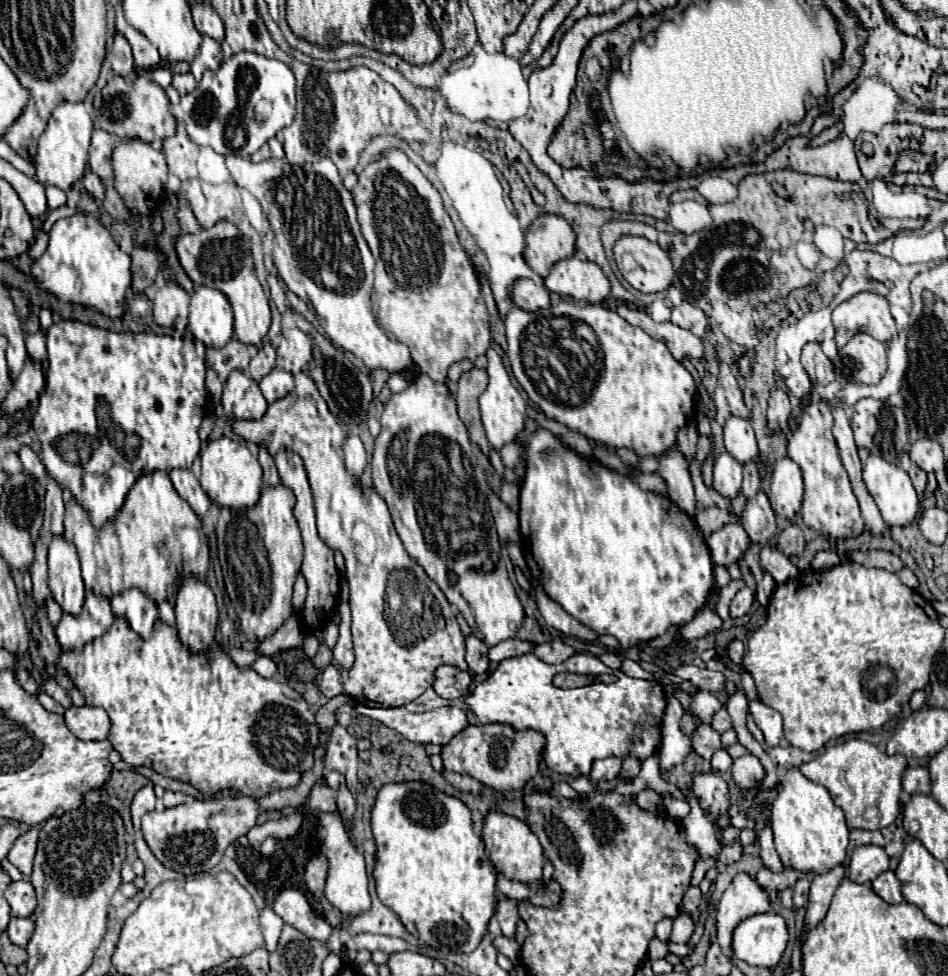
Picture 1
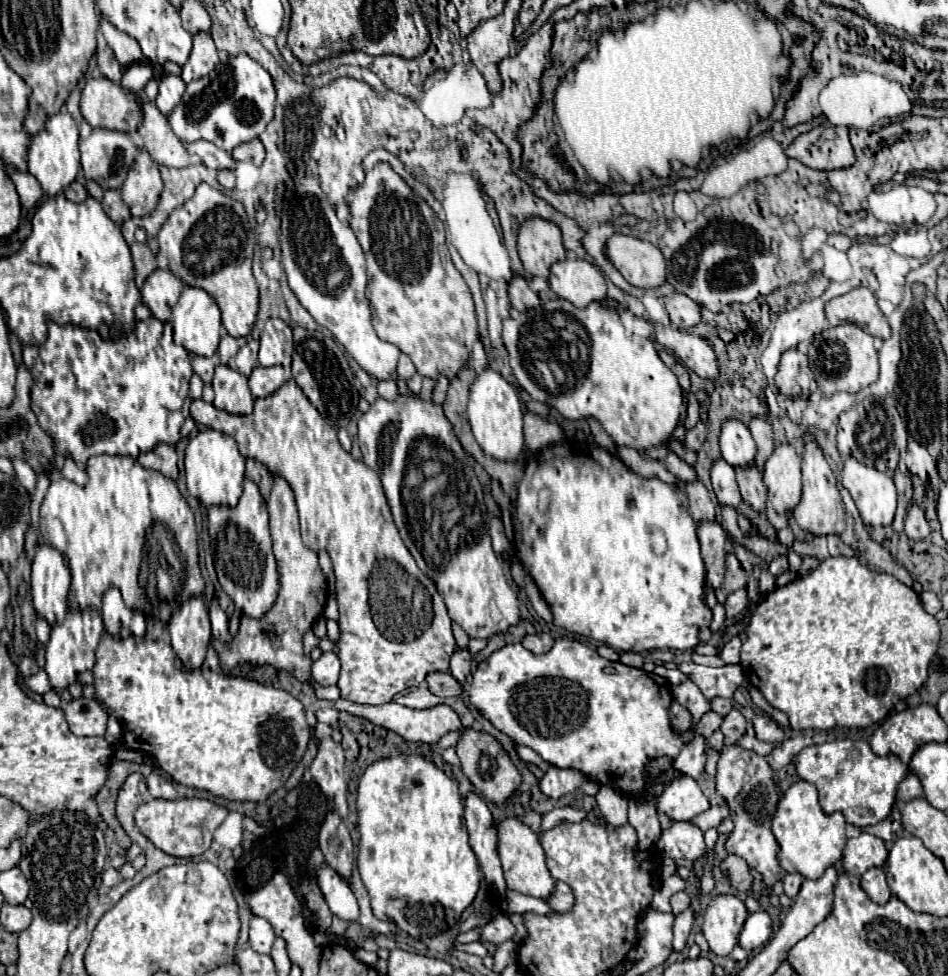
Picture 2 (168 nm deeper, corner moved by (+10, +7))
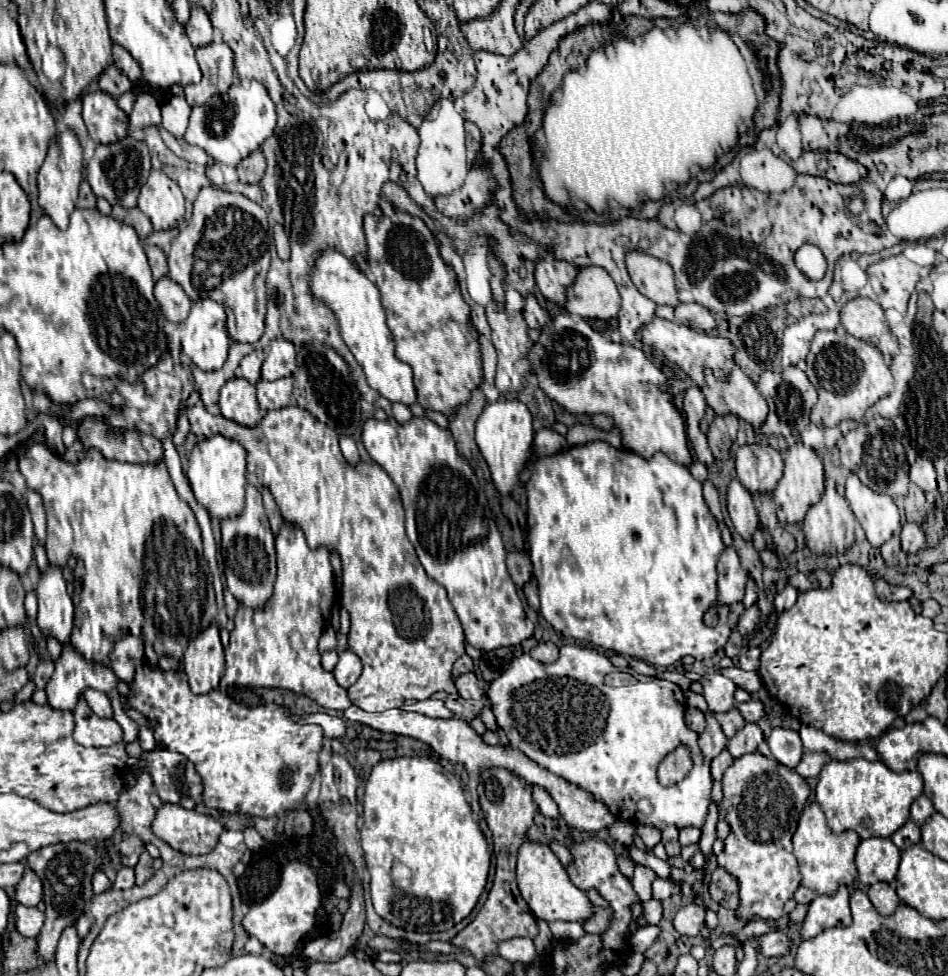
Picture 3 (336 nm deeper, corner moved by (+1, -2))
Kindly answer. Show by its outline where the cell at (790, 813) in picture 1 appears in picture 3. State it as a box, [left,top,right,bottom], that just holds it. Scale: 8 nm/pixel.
[792,803,860,895]

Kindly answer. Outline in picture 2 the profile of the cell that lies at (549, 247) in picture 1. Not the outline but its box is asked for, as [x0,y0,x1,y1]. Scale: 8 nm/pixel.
[517,218,565,280]

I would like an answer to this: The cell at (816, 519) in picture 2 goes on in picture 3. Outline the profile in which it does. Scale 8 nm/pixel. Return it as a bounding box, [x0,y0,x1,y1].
[802,483,856,555]

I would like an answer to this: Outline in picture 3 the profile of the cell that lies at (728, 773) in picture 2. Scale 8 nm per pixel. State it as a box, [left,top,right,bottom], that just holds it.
[718,753,810,921]

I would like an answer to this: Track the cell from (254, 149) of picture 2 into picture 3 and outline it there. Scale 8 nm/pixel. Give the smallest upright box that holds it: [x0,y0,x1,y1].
[238,151,266,183]

